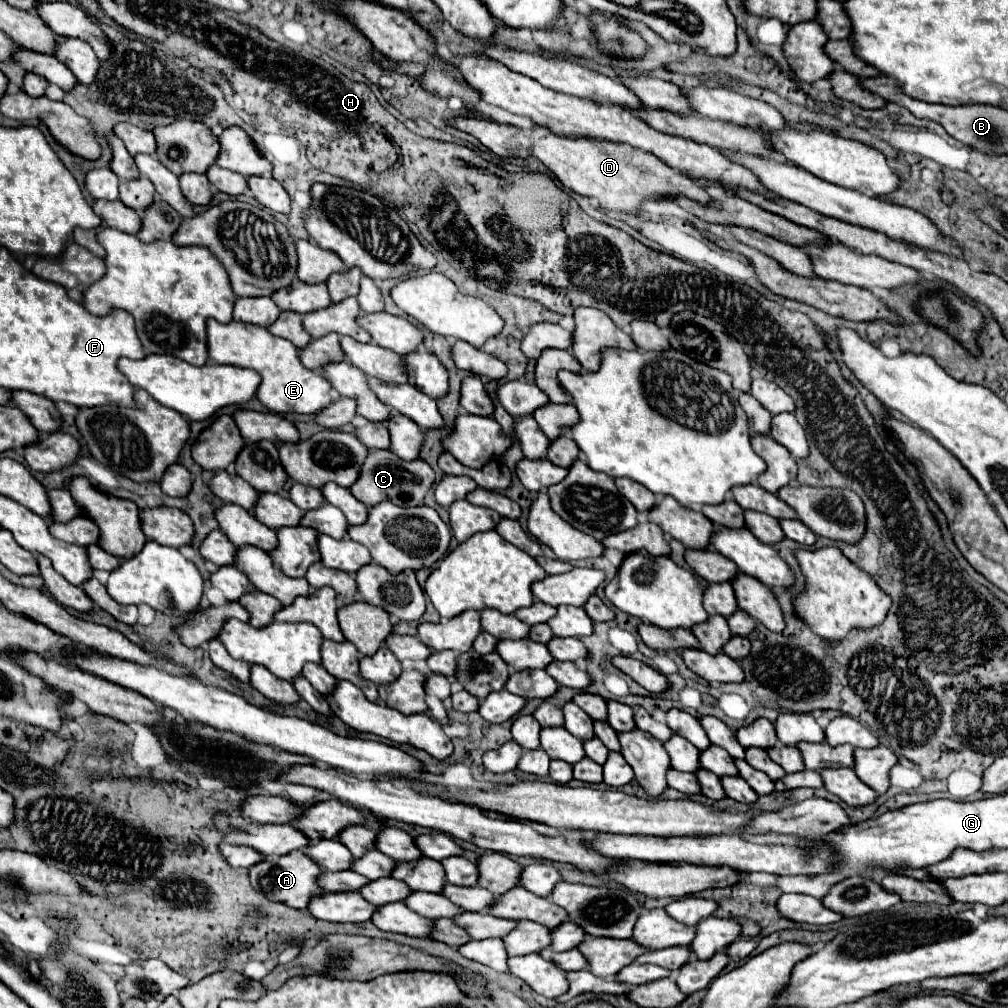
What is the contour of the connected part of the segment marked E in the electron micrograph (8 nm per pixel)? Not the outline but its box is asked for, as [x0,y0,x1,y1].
[207,320,333,414]

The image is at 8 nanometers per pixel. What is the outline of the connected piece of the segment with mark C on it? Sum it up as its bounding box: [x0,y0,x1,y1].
[349,450,435,506]

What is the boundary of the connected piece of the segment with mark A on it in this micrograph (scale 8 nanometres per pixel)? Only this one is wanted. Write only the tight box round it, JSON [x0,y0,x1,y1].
[249,852,323,908]

